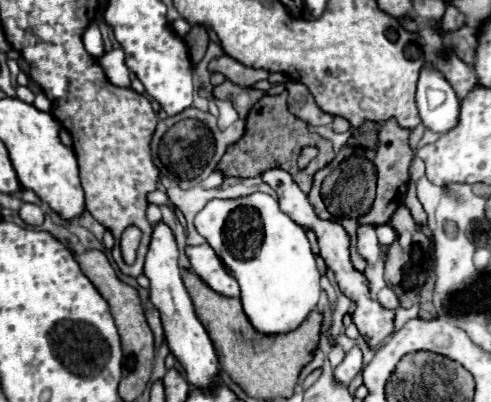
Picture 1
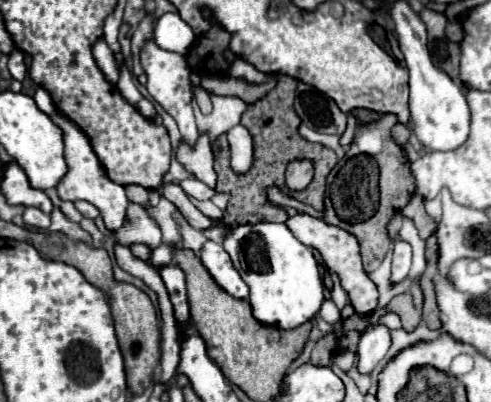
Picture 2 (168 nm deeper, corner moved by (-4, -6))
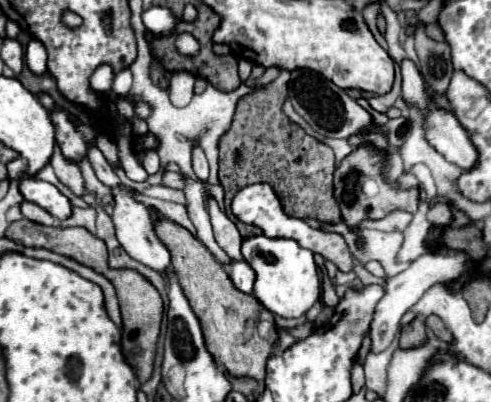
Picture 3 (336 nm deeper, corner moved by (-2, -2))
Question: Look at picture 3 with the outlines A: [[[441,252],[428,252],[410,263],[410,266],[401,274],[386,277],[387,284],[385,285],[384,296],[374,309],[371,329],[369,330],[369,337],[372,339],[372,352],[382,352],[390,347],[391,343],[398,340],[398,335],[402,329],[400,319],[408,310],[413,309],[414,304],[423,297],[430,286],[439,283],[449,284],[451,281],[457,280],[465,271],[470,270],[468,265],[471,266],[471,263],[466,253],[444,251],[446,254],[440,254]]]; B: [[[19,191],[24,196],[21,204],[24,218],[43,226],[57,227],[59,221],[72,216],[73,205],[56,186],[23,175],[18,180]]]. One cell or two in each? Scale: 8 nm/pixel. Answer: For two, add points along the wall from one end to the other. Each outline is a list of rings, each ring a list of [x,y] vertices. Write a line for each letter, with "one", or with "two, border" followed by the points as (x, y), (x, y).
A: one
B: two, border (25, 201), (37, 203), (58, 221)

